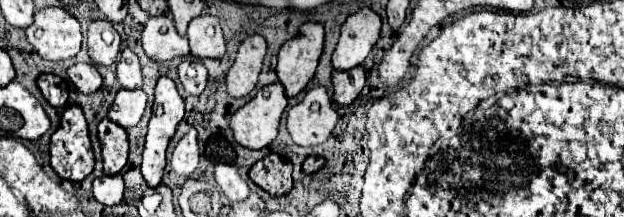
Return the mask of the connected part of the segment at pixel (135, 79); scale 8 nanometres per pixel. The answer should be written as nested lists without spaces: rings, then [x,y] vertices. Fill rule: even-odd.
[[[125,49],[121,53],[121,59],[117,63],[117,81],[125,89],[139,89],[139,87],[143,87],[143,75],[141,75],[139,57],[131,49]]]

